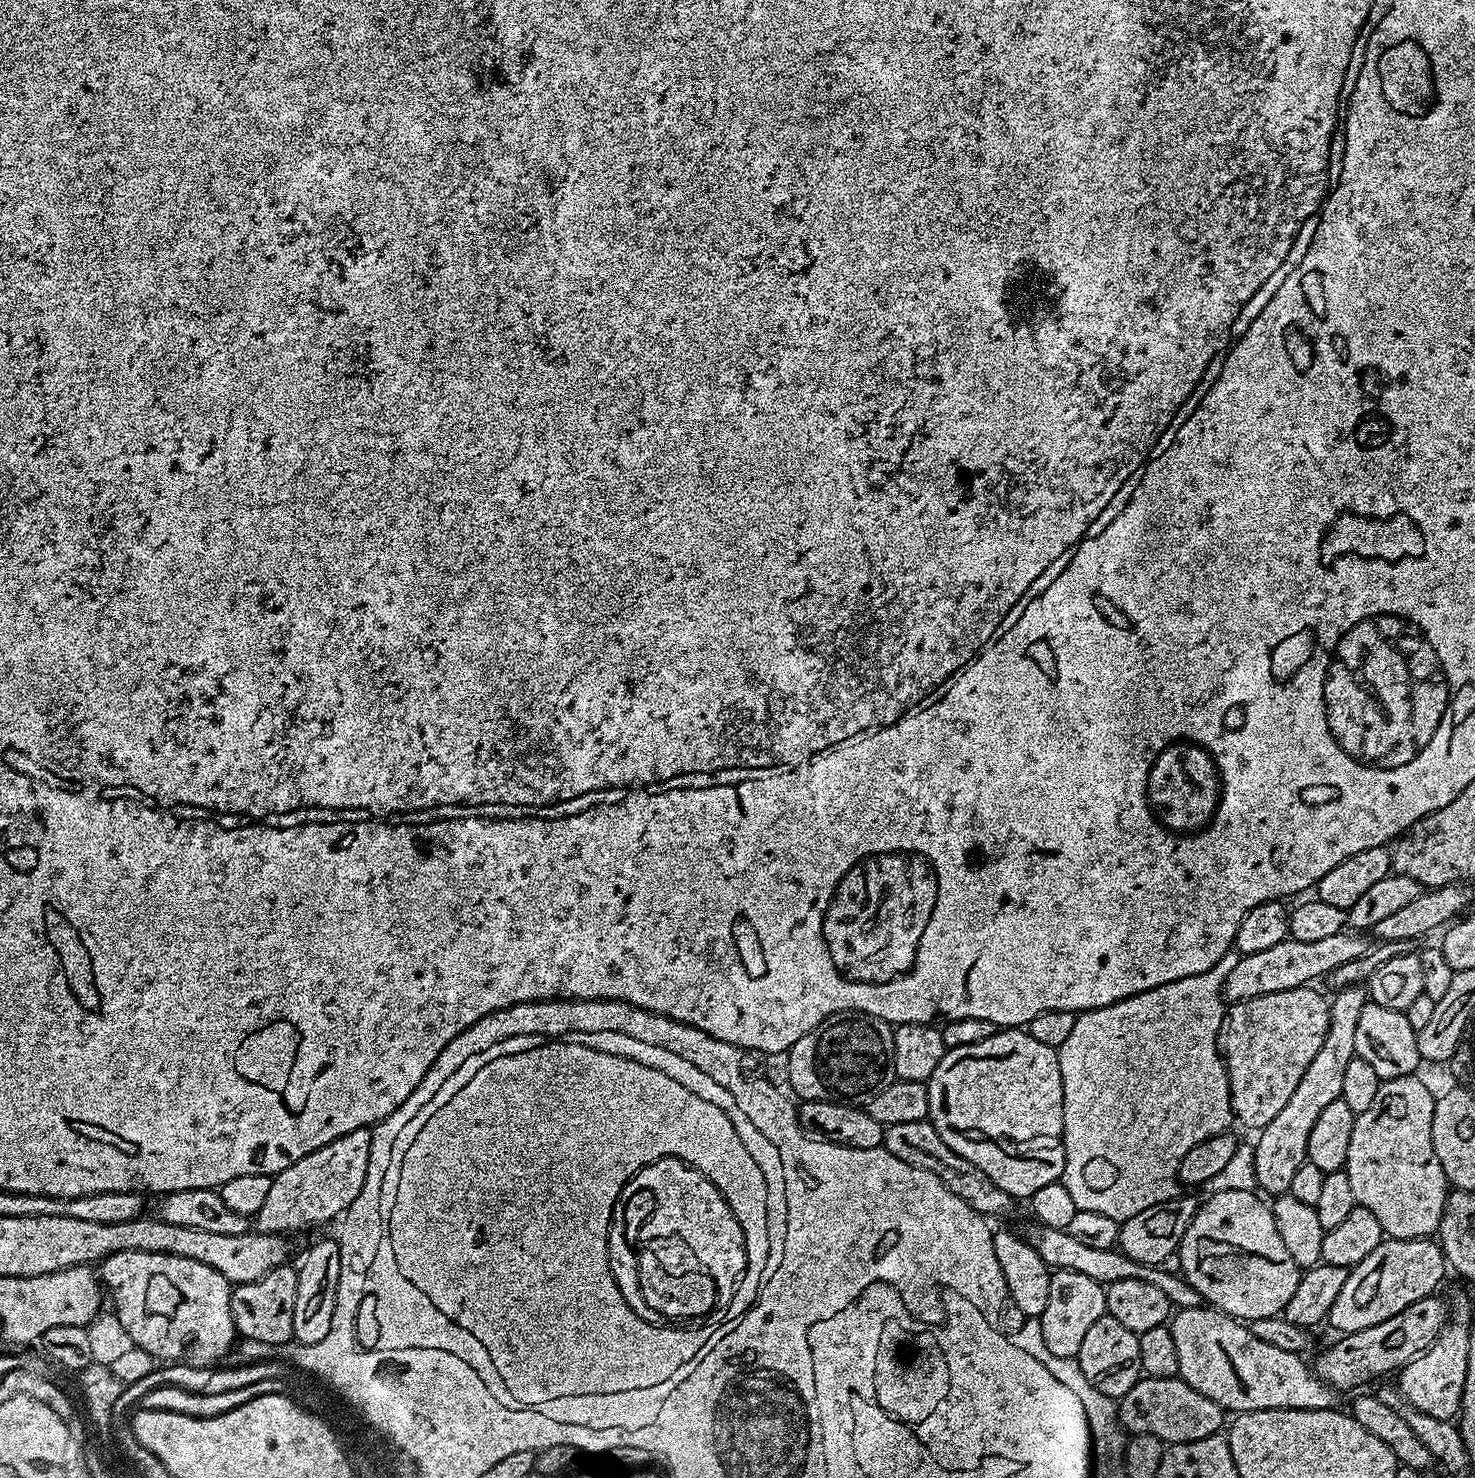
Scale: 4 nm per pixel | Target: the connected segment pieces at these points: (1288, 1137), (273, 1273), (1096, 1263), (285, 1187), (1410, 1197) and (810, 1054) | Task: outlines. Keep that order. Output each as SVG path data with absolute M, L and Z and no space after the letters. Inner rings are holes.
M1360 986L1341 988L1335 994L1337 996L1331 997L1328 1005L1330 1026L1322 1042L1322 1050L1314 1054L1314 1062L1310 1062L1306 1074L1302 1074L1302 1082L1298 1082L1298 1090L1290 1094L1290 1102L1282 1106L1282 1110L1274 1117L1274 1122L1259 1129L1257 1136L1260 1137L1256 1140L1256 1153L1252 1156L1252 1172L1260 1183L1261 1193L1284 1194L1288 1192L1298 1166L1306 1163L1310 1130L1314 1130L1314 1122L1318 1122L1322 1110L1326 1110L1330 1102L1340 1099L1342 1094L1342 1078L1346 1066L1356 1055L1354 1030L1358 1030L1358 1014L1362 1006L1369 1003L1370 997Z
M291 1263L270 1270L256 1282L235 1285L230 1298L230 1314L243 1338L268 1343L286 1343L294 1334L294 1302L298 1299L298 1271Z
M1040 1226L1034 1228L1034 1231L1028 1234L1028 1241L1035 1246L1039 1256L1046 1262L1049 1269L1072 1269L1076 1273L1085 1274L1088 1278L1093 1278L1099 1284L1105 1286L1116 1281L1122 1281L1123 1278L1138 1278L1140 1281L1150 1282L1156 1286L1179 1309L1199 1308L1203 1305L1204 1301L1201 1295L1188 1284L1185 1277L1168 1274L1164 1272L1161 1266L1136 1263L1132 1259L1126 1258L1117 1249L1091 1249L1090 1246L1083 1245L1082 1242L1075 1240L1074 1236L1067 1232L1067 1229L1060 1231L1054 1230L1052 1227Z
M372 1128L350 1130L342 1138L334 1138L326 1146L306 1154L294 1166L286 1166L277 1176L272 1177L270 1195L259 1201L254 1216L257 1233L268 1232L271 1236L284 1236L288 1232L304 1232L316 1228L327 1220L343 1217L348 1207L358 1198L362 1182L366 1182L366 1170L370 1166L370 1142Z
M1413 1074L1380 1083L1372 1105L1356 1113L1354 1130L1350 1134L1350 1150L1343 1167L1350 1178L1357 1205L1370 1210L1370 1214L1382 1222L1385 1237L1394 1240L1423 1240L1436 1234L1450 1191L1442 1162L1438 1162L1438 1154L1434 1154L1432 1141L1437 1097L1432 1096L1431 1090L1418 1077Z
M839 1012L830 1018L826 1018L824 1023L819 1024L814 1030L810 1030L810 1034L806 1034L802 1038L798 1038L798 1042L794 1042L794 1046L788 1049L790 1060L790 1076L787 1087L793 1089L800 1095L801 1101L805 1100L825 1100L826 1102L834 1102L849 1105L863 1105L865 1102L874 1098L874 1094L878 1094L878 1090L886 1090L886 1086L890 1086L892 1081L897 1079L894 1070L894 1028L893 1025L886 1023L882 1018L874 1018L870 1014L862 1014L861 1012Z

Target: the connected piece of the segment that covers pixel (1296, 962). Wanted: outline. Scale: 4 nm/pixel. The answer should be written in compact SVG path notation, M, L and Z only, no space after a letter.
M1345 930L1338 934L1330 934L1330 938L1322 938L1319 942L1298 942L1291 938L1278 942L1278 946L1270 946L1258 954L1240 956L1238 966L1230 970L1224 983L1222 993L1229 1005L1237 1004L1250 998L1258 998L1262 994L1278 994L1278 990L1294 990L1311 985L1319 976L1331 977L1338 966L1346 966L1346 962L1354 962L1354 958L1367 956L1370 943L1364 934L1353 934Z

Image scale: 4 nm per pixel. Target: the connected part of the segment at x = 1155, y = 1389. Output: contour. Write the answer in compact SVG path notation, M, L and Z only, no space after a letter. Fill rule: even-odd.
M1179 1375L1170 1378L1144 1376L1134 1386L1130 1386L1130 1390L1126 1390L1124 1396L1119 1397L1118 1415L1124 1432L1133 1436L1154 1434L1154 1438L1164 1441L1168 1446L1182 1442L1198 1442L1198 1438L1210 1438L1217 1435L1226 1424L1226 1413L1218 1406L1218 1402L1210 1402L1206 1394L1198 1394L1198 1390L1194 1390L1194 1386L1180 1379Z

